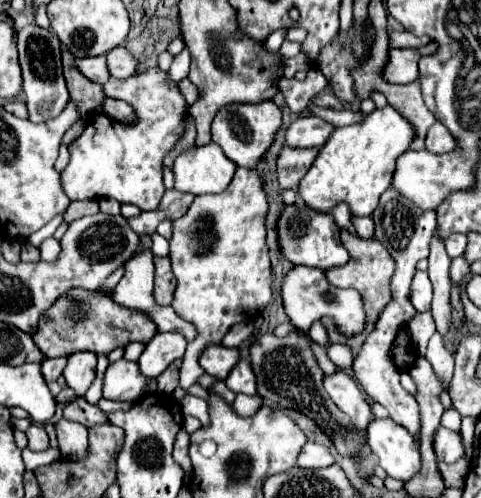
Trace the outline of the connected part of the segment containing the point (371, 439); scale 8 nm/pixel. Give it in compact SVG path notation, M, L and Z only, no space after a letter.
M372 420L368 424L368 444L378 456L378 464L390 478L408 482L420 472L420 450L416 438L392 420Z

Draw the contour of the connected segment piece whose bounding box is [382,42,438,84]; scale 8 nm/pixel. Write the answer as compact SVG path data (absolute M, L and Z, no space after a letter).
M430 42L422 48L390 48L388 50L388 62L382 70L382 78L392 84L410 84L418 78L418 60L422 56L434 54L438 48L436 42Z

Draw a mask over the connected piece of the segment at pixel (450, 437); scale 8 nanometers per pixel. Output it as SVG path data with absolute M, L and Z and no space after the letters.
M438 428L434 434L434 452L440 462L454 464L464 454L464 444L458 432L452 432L448 428Z

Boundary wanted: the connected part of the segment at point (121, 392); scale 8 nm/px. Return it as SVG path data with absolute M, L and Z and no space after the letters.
M122 358L118 362L112 362L106 370L104 398L136 402L142 396L142 388L146 382L148 378L140 374L138 364Z

